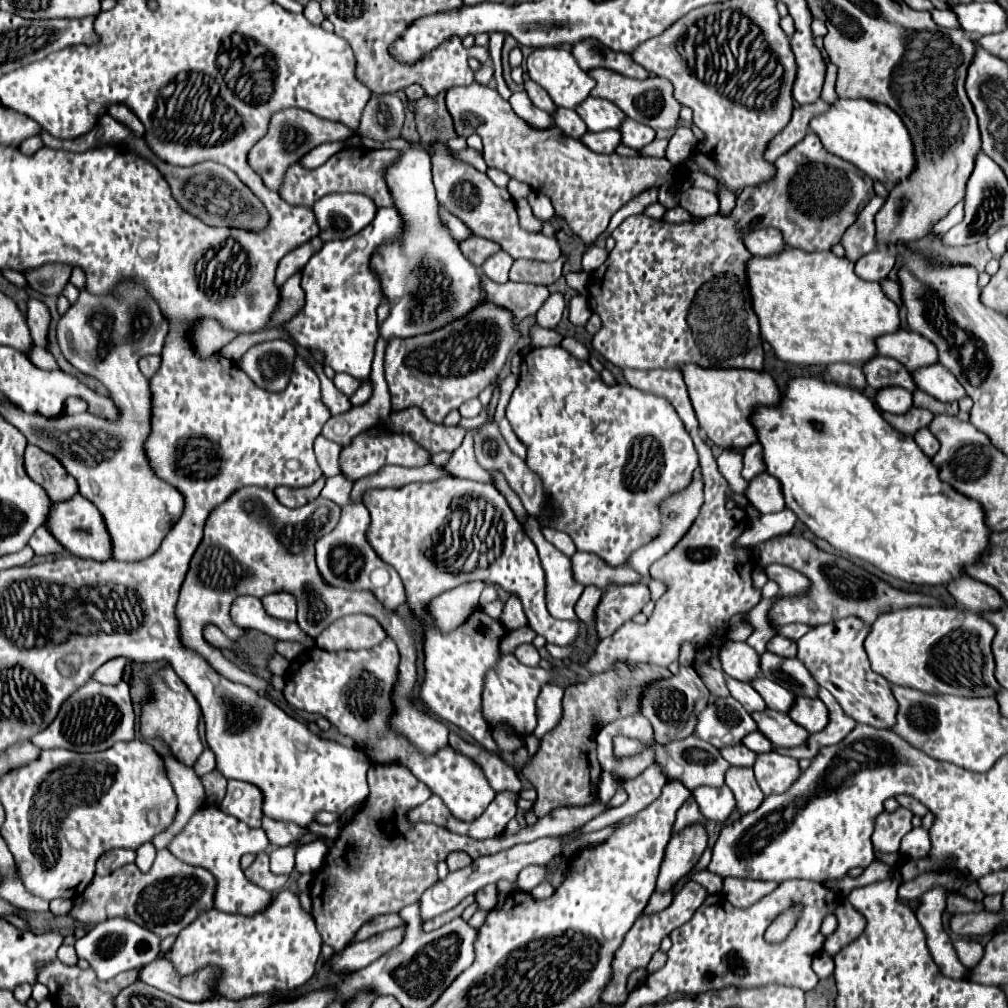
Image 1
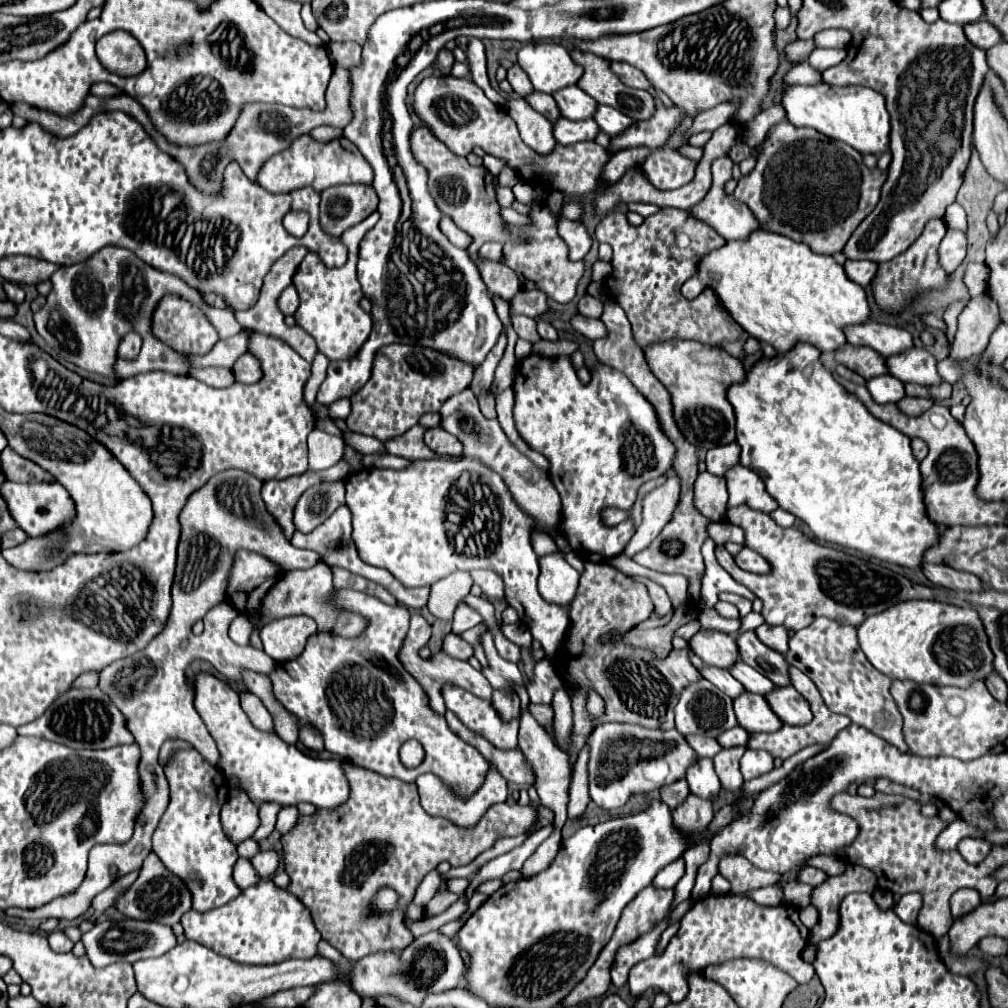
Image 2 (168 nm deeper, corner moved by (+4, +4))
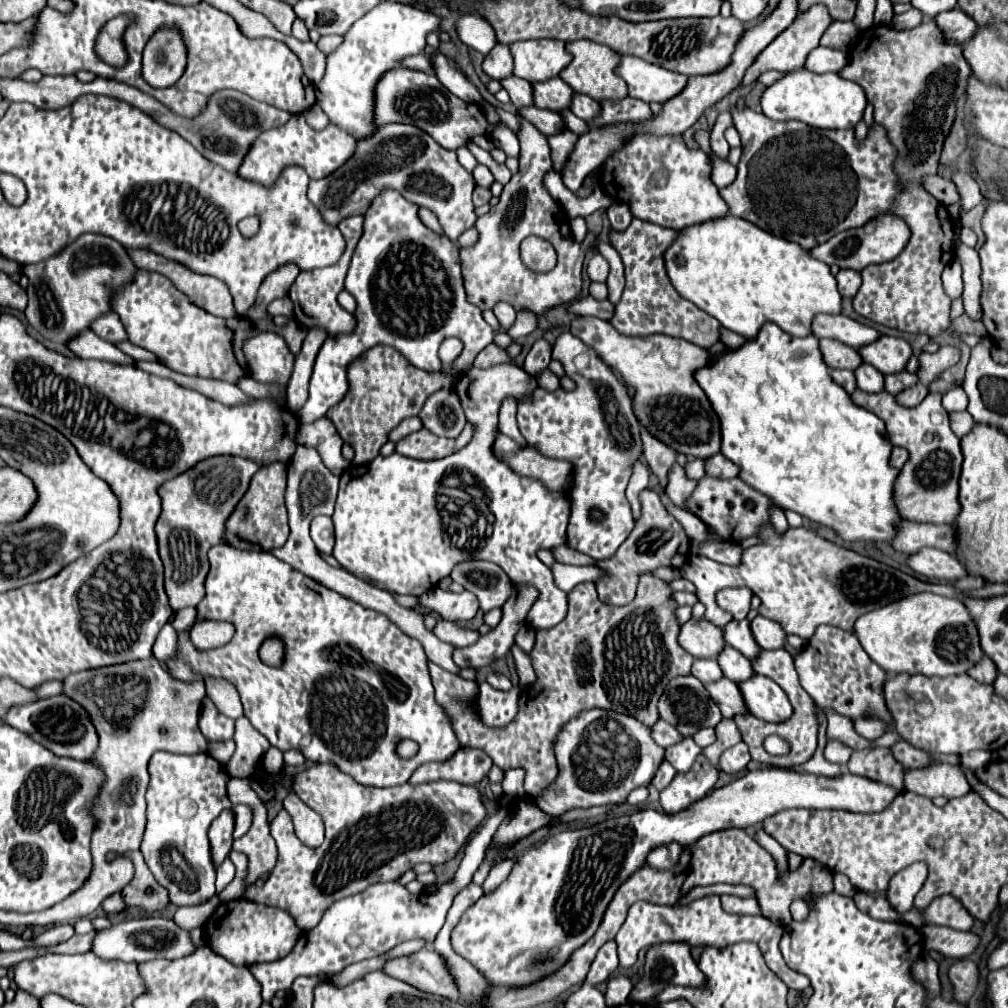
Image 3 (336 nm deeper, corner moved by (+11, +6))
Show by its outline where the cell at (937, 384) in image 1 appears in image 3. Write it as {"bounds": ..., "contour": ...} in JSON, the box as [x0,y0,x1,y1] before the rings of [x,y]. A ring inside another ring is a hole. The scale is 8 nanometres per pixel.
{"bounds":[860,336,912,374],"contour":[[[882,336],[880,340],[864,346],[860,356],[866,364],[874,366],[882,374],[894,374],[906,370],[906,364],[912,358],[912,348],[902,338]]]}

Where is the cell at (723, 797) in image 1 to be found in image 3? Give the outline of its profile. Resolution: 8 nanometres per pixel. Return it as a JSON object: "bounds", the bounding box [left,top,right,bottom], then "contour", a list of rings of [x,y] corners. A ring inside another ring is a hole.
{"bounds":[666,738,702,774],"contour":[[[684,738],[680,744],[666,748],[666,760],[676,768],[676,772],[686,774],[686,772],[690,772],[692,764],[700,752],[702,750],[694,744],[692,738]]]}

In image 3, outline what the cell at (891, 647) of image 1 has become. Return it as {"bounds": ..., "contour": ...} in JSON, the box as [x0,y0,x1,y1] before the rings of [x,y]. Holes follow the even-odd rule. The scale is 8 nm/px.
{"bounds":[854,594,984,674],"contour":[[[912,594],[886,604],[860,616],[854,624],[854,630],[870,660],[890,674],[966,674],[984,656],[976,624],[966,606],[960,600],[938,594]]]}

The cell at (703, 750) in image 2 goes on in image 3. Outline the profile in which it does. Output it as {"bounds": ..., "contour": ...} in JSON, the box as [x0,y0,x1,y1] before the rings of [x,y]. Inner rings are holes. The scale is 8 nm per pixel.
{"bounds":[652,720,684,748],"contour":[[[658,720],[658,722],[654,724],[652,736],[654,736],[654,740],[656,740],[660,746],[664,746],[664,748],[668,748],[670,744],[678,744],[678,742],[684,738],[674,726],[670,726],[670,724],[664,722],[664,720]]]}

